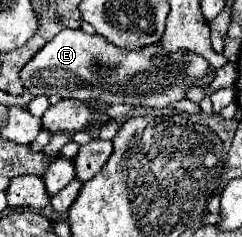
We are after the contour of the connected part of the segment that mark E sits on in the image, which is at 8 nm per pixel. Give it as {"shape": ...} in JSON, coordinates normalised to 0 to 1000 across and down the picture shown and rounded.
{"shape":[[[269,122],[103,274],[87,333],[145,409],[236,392],[244,409],[302,409],[351,435],[525,435],[599,460],[674,460],[764,418],[773,376],[839,342],[864,300],[864,257],[781,215],[665,232],[657,190],[533,215],[459,190],[401,139],[368,148],[335,122]]]}

